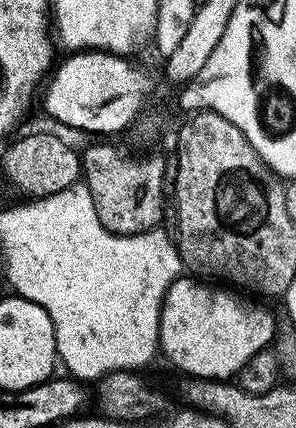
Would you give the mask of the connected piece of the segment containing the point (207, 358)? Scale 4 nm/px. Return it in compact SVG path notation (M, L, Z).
M190 275L179 277L168 291L162 302L160 349L187 378L229 382L241 374L252 358L273 346L270 345L274 341L273 315L233 295L238 296Z

